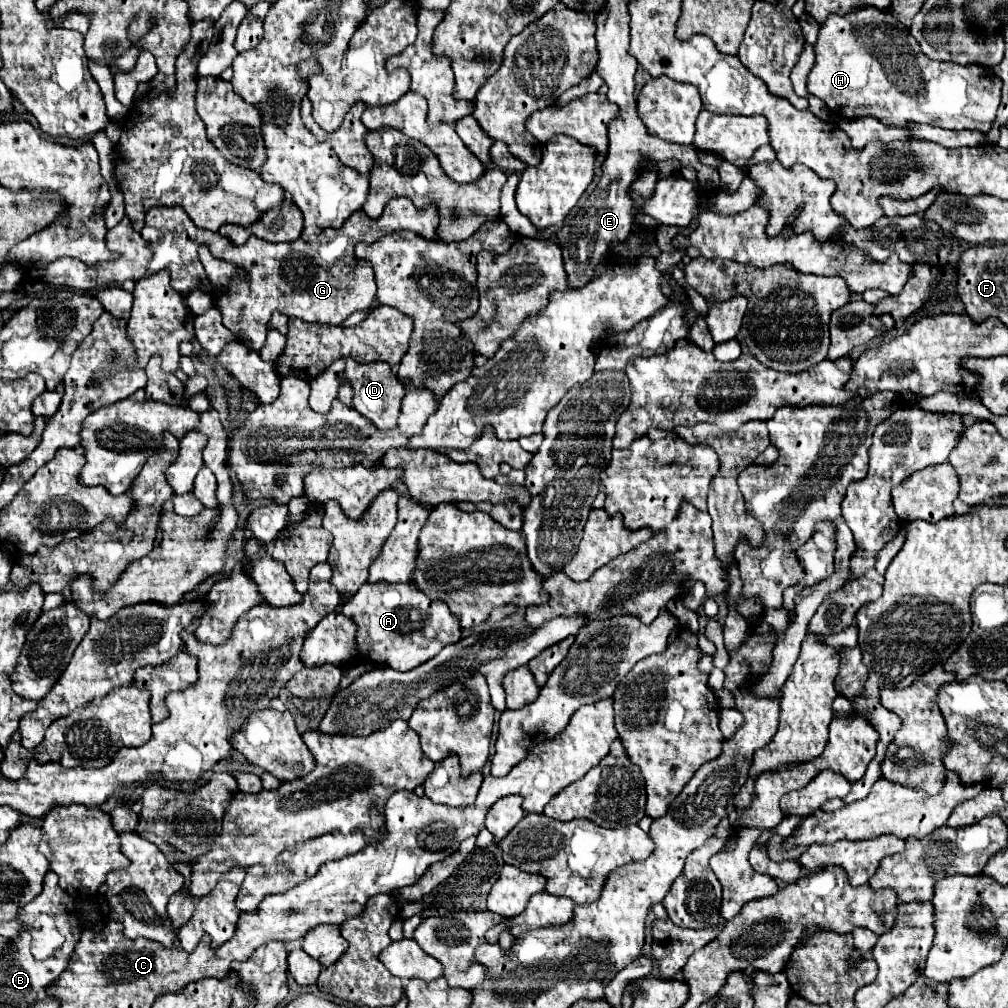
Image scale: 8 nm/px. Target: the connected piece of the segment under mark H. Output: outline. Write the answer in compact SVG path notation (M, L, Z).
M864 6L864 8L856 10L856 12L846 14L846 16L832 14L832 16L828 16L826 22L822 24L820 34L818 34L818 42L816 42L814 50L816 50L816 64L814 64L814 68L812 68L810 74L808 74L808 92L814 94L814 96L818 96L834 114L848 116L848 114L852 112L852 114L862 114L862 116L876 116L876 118L880 118L880 120L882 120L884 124L888 124L888 126L904 126L906 122L920 122L920 124L932 124L932 126L948 128L948 130L962 130L962 128L968 128L968 130L982 130L982 132L990 132L992 126L994 126L996 112L998 112L998 106L1000 106L1002 80L992 72L992 68L986 68L986 66L980 66L980 64L962 66L962 64L954 64L954 62L930 60L930 58L920 50L920 44L916 42L916 38L908 32L908 26L902 24L894 14L884 14L882 10L878 10L878 8L874 8L874 6Z

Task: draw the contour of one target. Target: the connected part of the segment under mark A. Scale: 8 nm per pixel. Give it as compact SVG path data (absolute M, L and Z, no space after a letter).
M384 582L364 584L342 606L342 614L352 618L358 626L360 654L370 658L378 666L390 666L400 672L410 672L422 662L434 658L444 646L462 638L462 628L448 606L436 598L428 598L414 586L388 586Z

